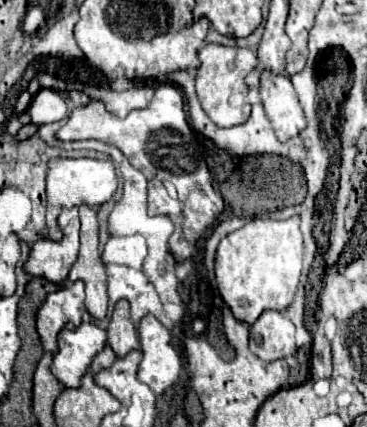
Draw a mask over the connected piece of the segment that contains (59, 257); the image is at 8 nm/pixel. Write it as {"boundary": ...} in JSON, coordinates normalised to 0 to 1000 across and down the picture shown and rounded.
{"boundary":[[[169,489],[169,564],[109,560],[87,574],[82,602],[65,621],[65,635],[82,649],[120,649],[142,663],[174,663],[191,625],[213,602],[213,489]]]}

